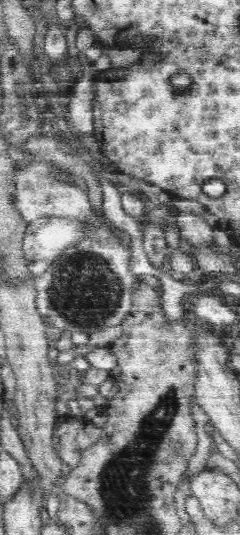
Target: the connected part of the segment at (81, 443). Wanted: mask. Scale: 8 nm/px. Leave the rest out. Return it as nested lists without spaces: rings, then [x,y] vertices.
[[[68,415],[57,417],[54,422],[54,437],[58,441],[59,457],[70,468],[79,462],[85,450],[99,442],[104,442],[106,446],[115,443],[107,428]]]

